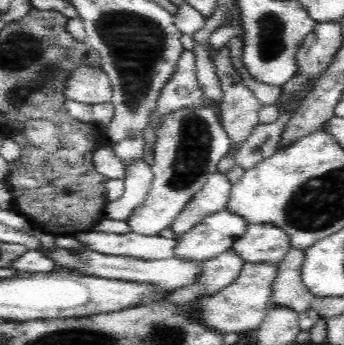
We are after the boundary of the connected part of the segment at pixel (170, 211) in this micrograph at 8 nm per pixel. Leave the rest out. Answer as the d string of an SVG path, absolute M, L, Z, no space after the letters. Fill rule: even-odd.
M203 92L201 95L200 103L179 107L155 118L152 186L143 202L126 218L127 226L135 234L155 236L170 228L191 197L207 185L210 176L218 173L219 161L230 149L220 117L220 102Z

